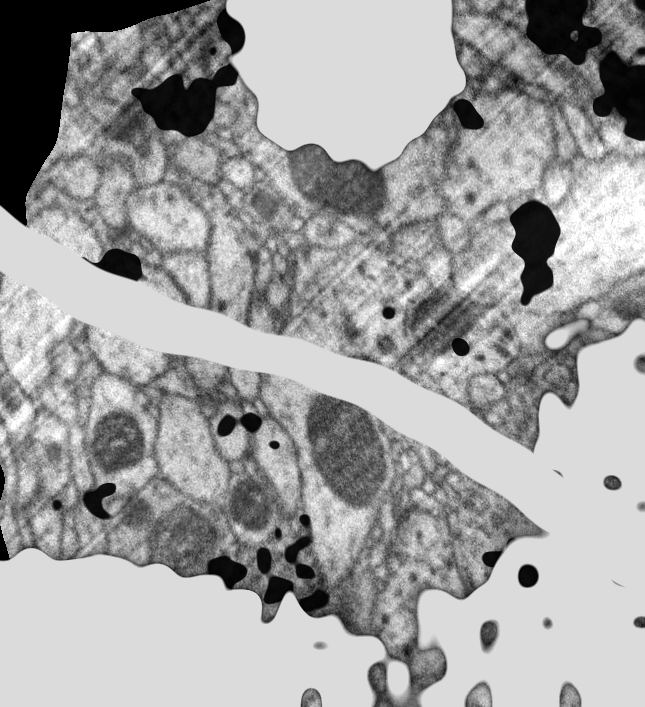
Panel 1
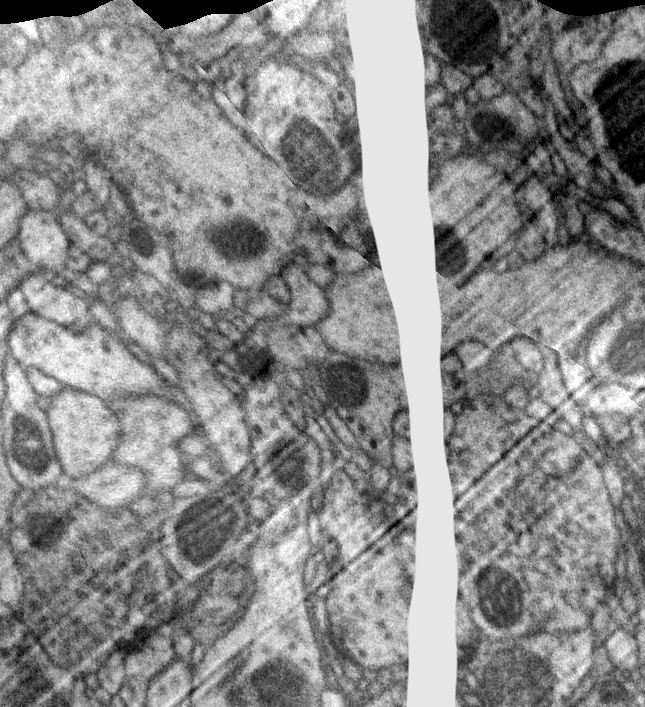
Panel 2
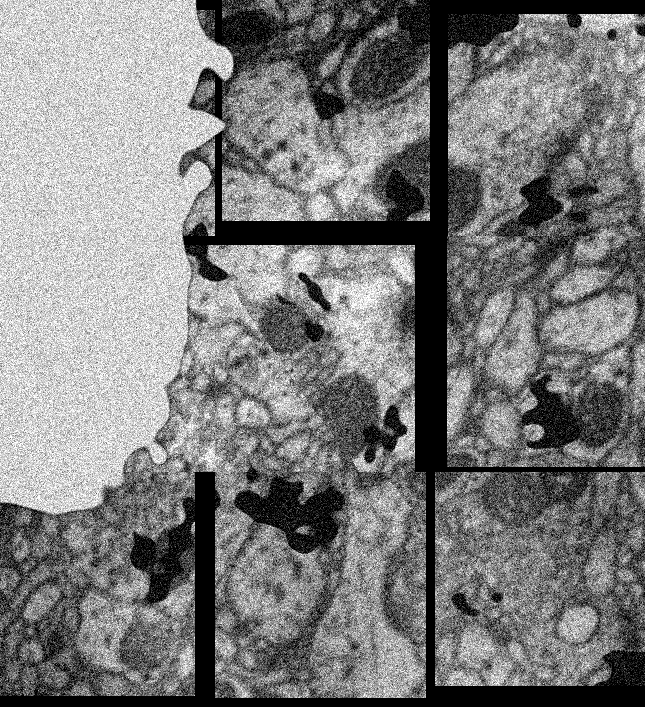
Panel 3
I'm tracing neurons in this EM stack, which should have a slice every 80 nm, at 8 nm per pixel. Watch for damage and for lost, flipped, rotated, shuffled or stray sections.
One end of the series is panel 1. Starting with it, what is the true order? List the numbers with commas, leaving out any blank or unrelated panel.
1, 3, 2

